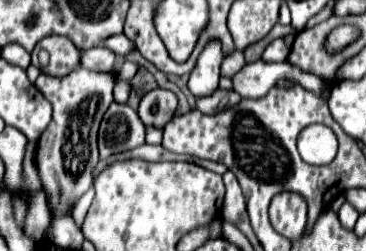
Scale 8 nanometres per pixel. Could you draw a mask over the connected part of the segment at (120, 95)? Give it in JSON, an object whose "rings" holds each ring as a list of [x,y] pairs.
{"rings":[[[118,81],[113,89],[114,101],[118,103],[126,103],[130,95],[130,84],[128,81]]]}

